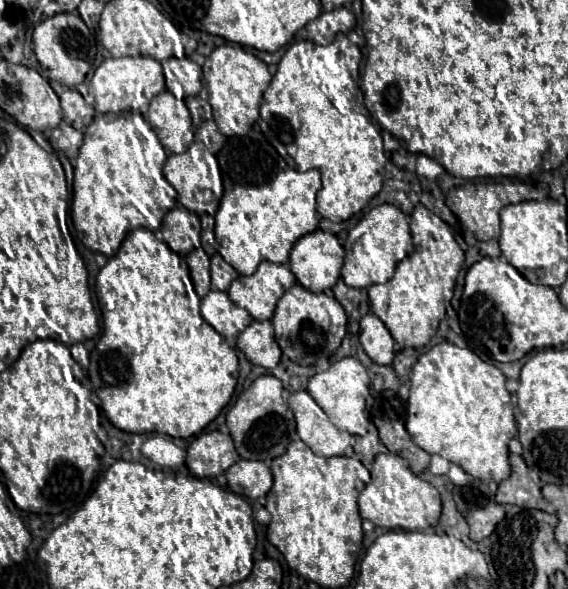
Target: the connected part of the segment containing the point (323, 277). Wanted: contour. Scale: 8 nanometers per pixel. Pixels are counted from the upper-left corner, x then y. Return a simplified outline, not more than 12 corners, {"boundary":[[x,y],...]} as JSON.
{"boundary":[[331,232],[305,234],[289,268],[311,292],[331,290],[345,250]]}

